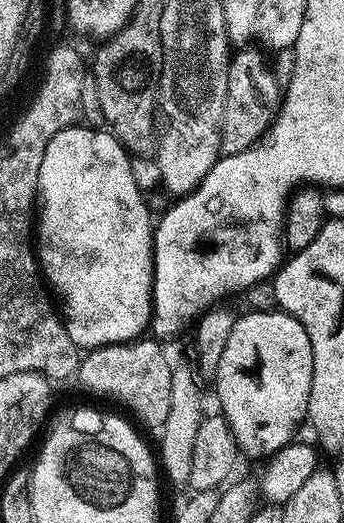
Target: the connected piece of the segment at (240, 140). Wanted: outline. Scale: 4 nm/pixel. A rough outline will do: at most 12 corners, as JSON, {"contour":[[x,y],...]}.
{"contour":[[267,55],[231,57],[222,154],[244,152],[270,129],[280,82]]}

